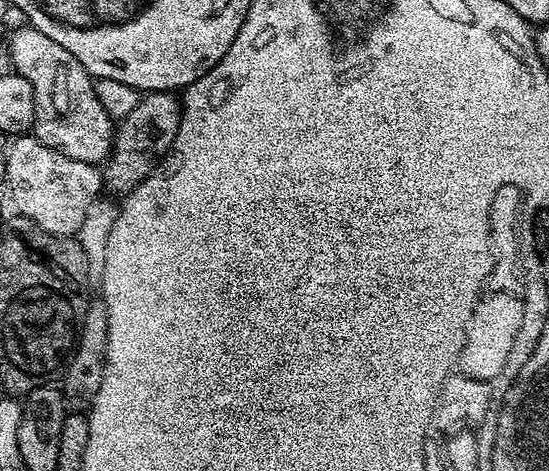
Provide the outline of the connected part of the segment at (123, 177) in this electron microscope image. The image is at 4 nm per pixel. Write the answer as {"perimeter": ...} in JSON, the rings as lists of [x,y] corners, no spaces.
{"perimeter":[[[150,92],[142,96],[136,108],[117,123],[114,131],[114,148],[104,163],[104,186],[125,196],[140,185],[160,163],[169,150],[174,149],[182,107],[170,92]]]}

